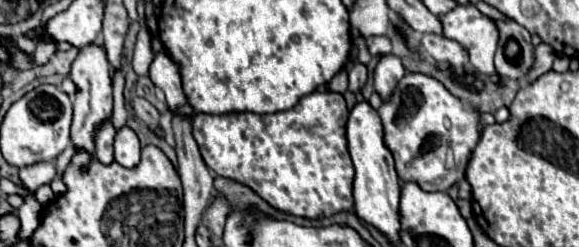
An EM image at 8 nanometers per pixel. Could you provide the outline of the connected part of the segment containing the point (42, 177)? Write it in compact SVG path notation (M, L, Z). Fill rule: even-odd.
M38 162L38 164L32 164L32 166L20 168L22 186L32 190L32 192L36 188L40 188L42 184L50 184L54 176L56 176L56 168L50 162Z

